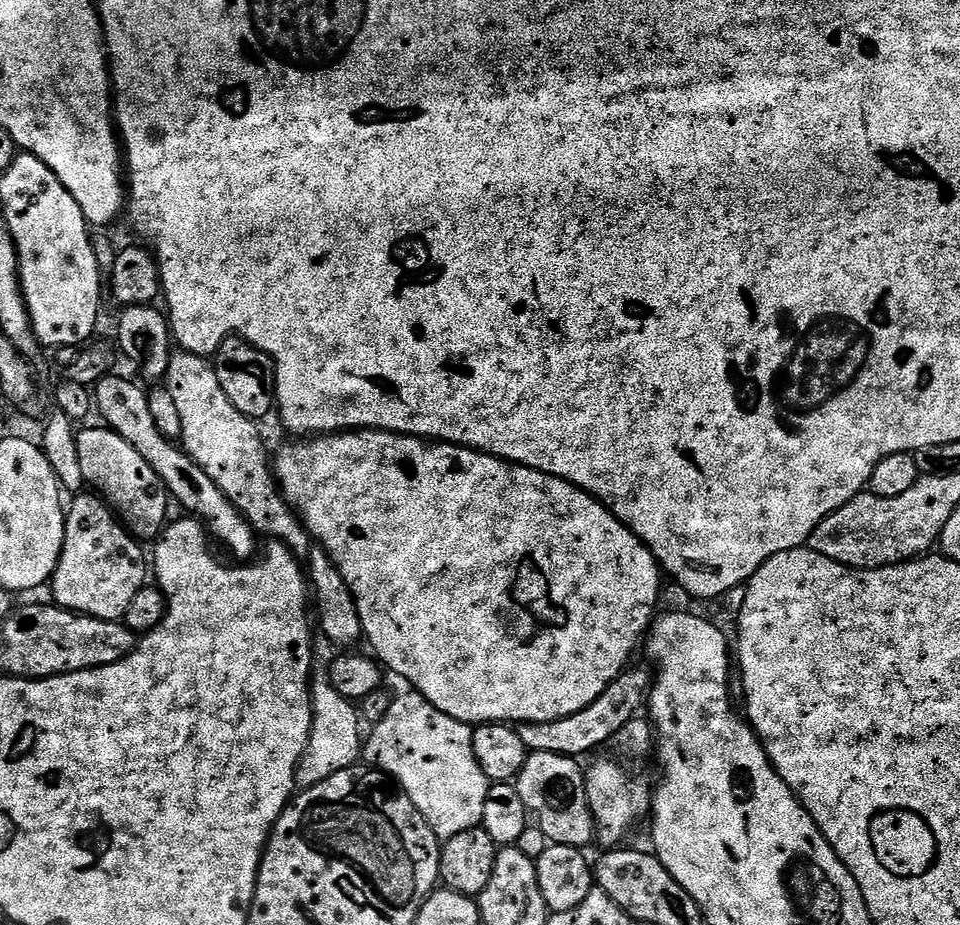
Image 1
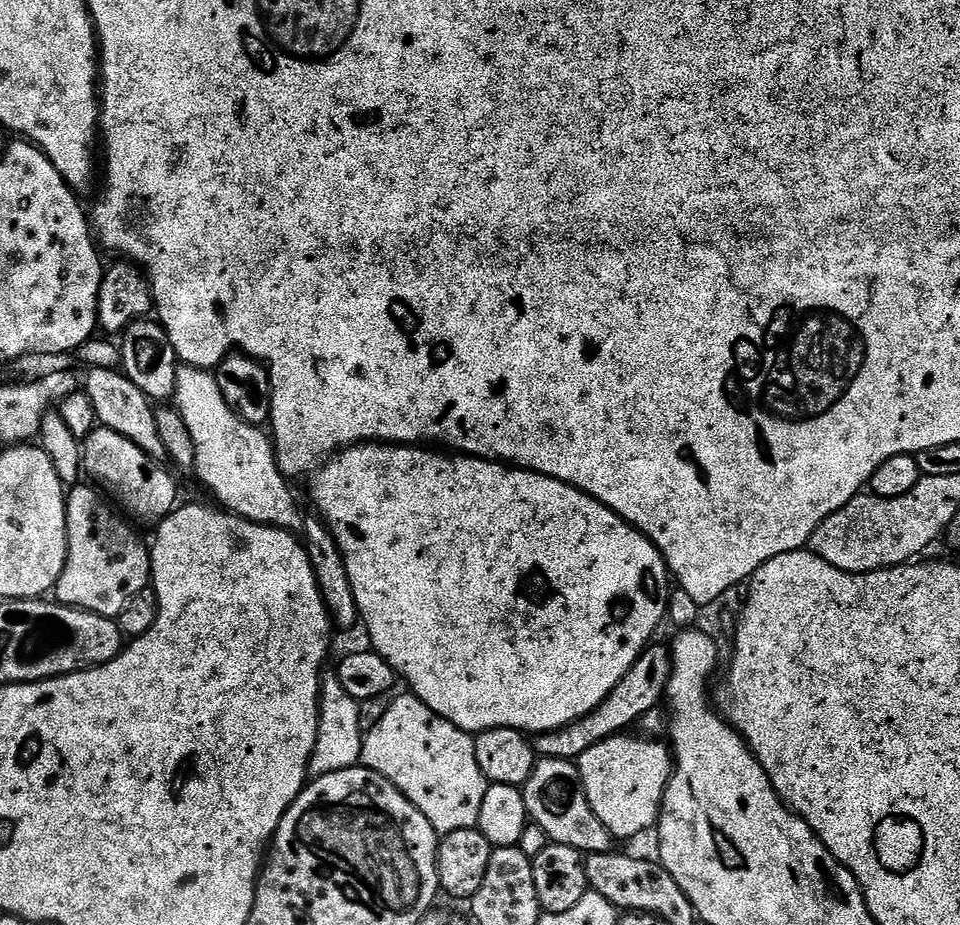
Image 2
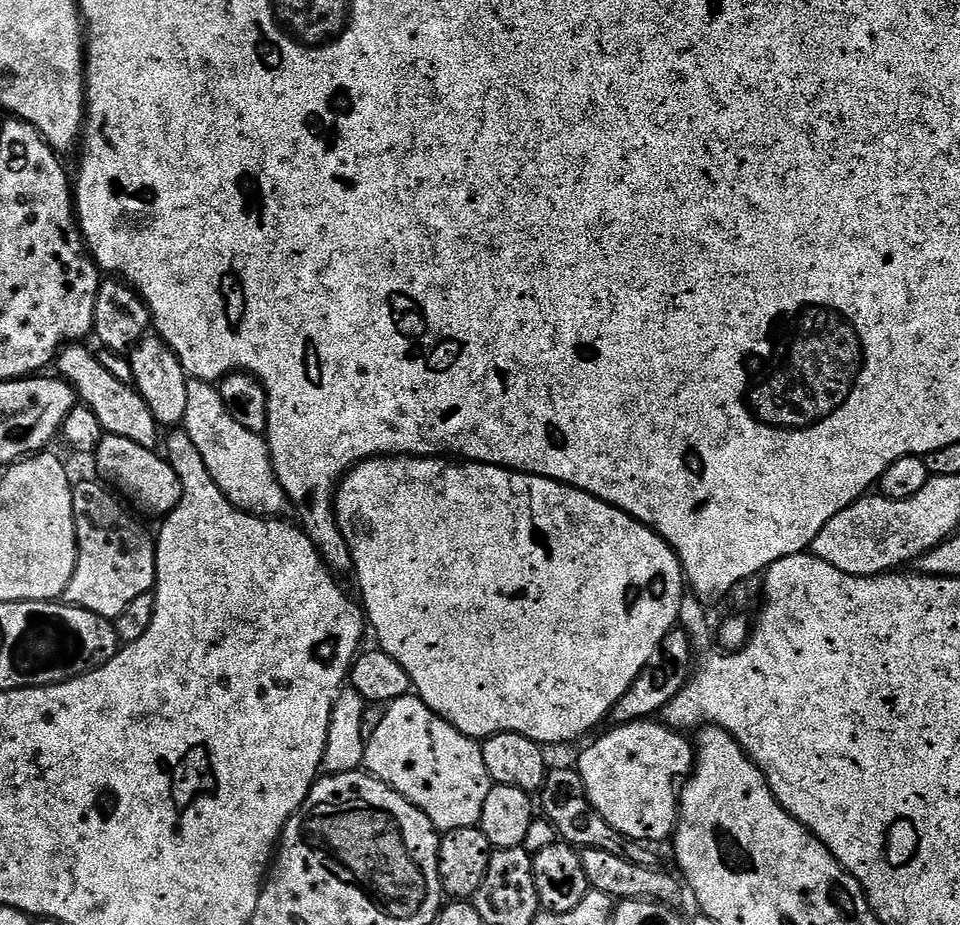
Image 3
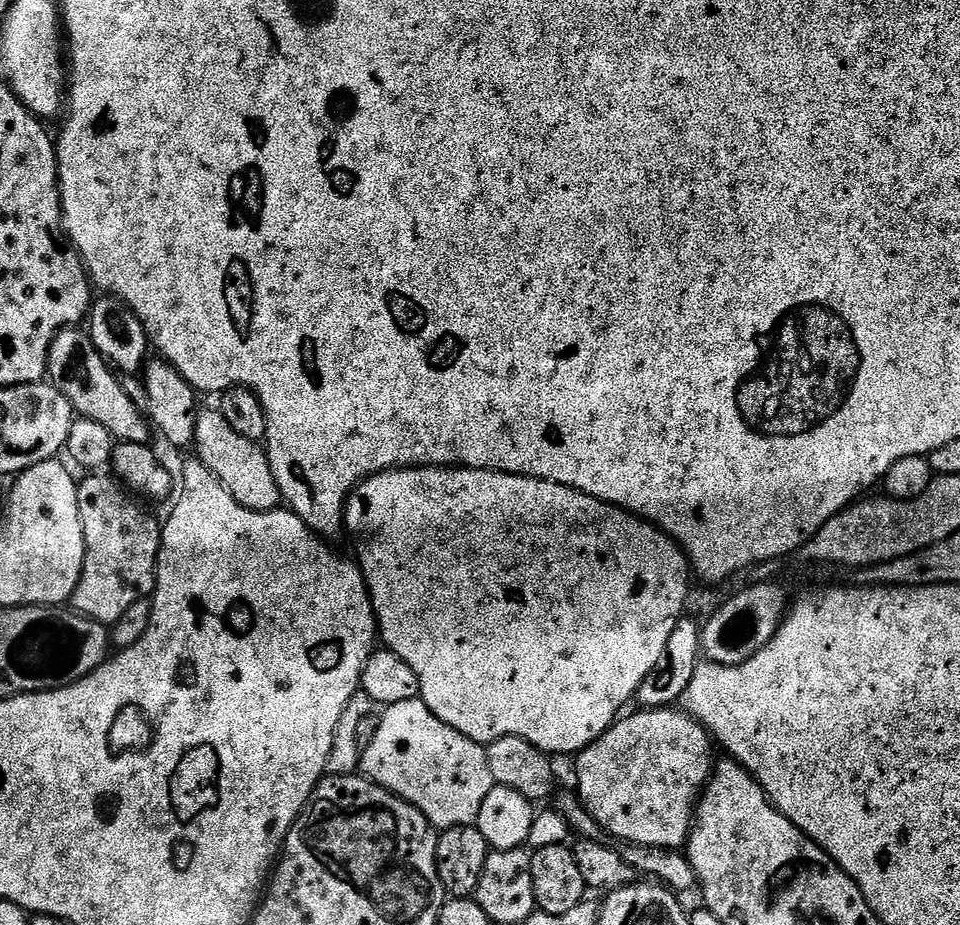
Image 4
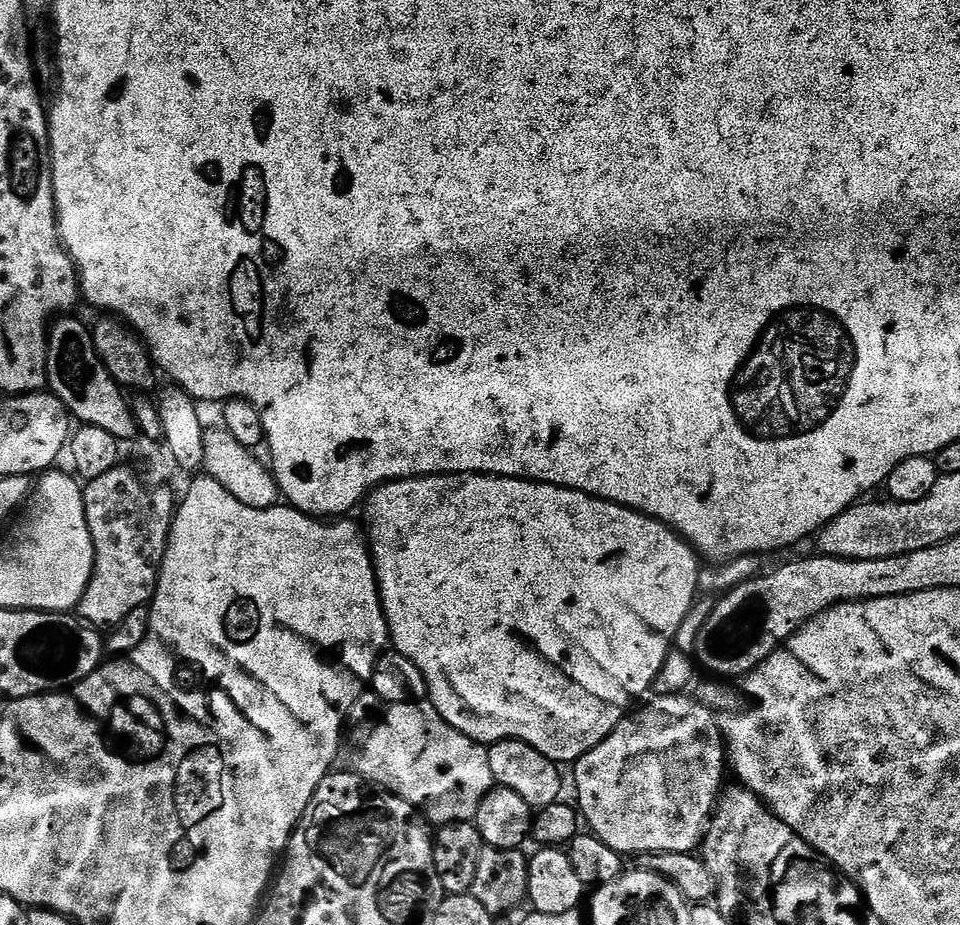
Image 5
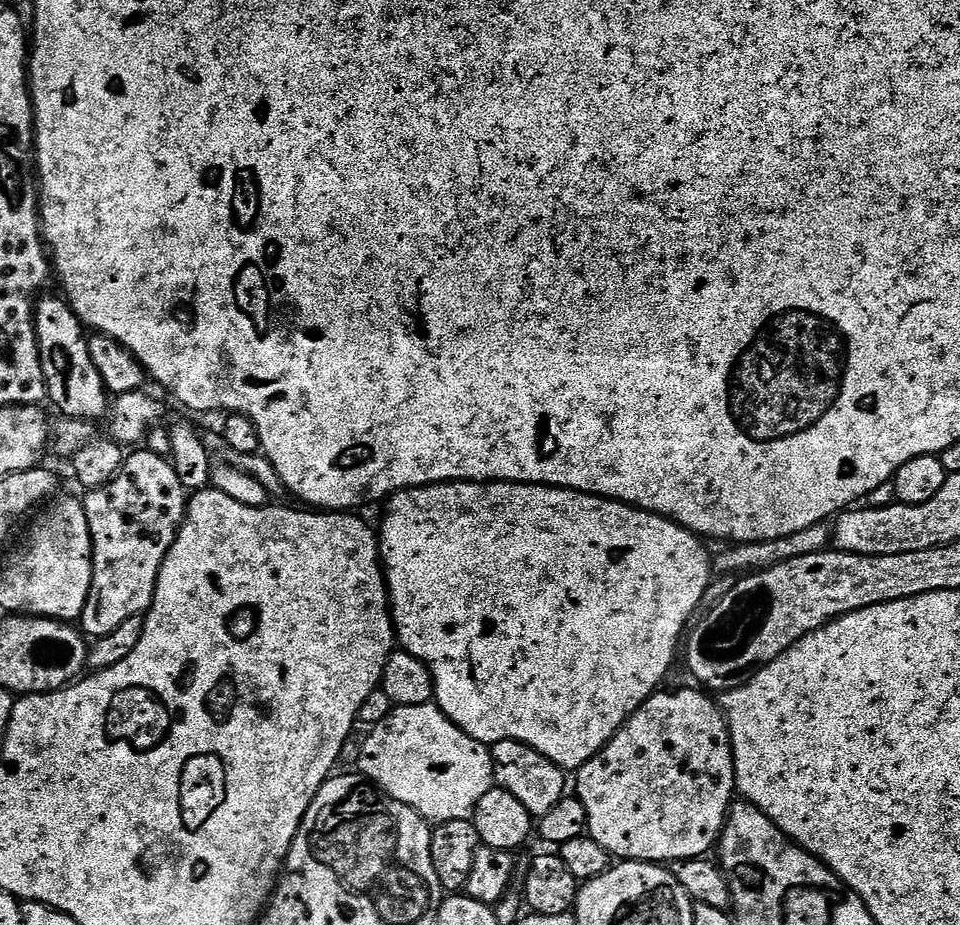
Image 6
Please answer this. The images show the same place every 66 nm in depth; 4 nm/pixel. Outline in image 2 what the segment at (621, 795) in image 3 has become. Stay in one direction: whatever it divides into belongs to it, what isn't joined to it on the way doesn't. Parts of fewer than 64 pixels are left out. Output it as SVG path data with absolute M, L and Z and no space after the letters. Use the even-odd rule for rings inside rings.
M619 734L590 746L578 759L580 777L584 783L584 793L602 826L617 841L640 836L657 827L660 808L664 804L664 792L668 789L668 779L672 777L674 757L667 743L659 739L641 738L639 735Z

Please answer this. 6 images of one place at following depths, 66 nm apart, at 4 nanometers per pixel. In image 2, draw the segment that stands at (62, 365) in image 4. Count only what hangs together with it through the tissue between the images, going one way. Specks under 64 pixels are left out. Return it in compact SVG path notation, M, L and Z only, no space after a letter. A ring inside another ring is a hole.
M94 368L87 373L89 376L82 380L83 391L87 392L90 402L94 402L96 419L101 425L118 434L122 438L130 438L134 446L142 449L152 460L165 459L162 438L158 438L156 413L153 401L144 396L142 390L128 380L123 371Z

